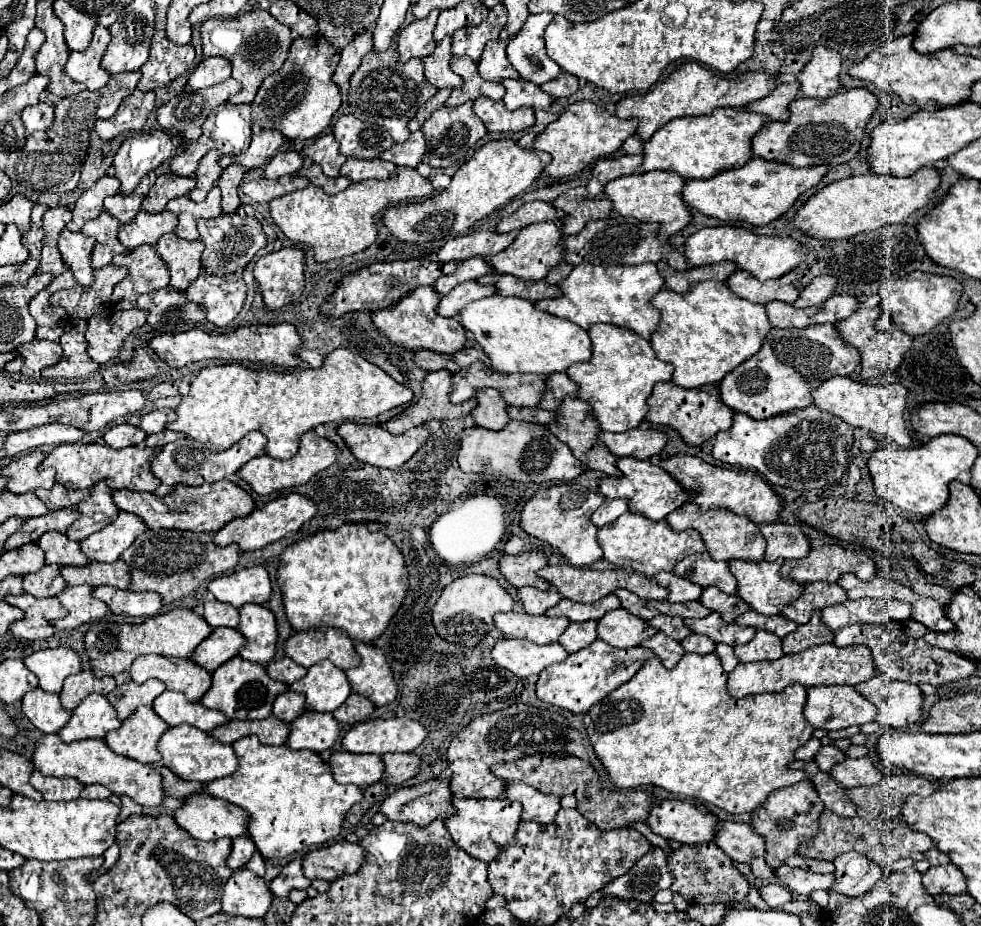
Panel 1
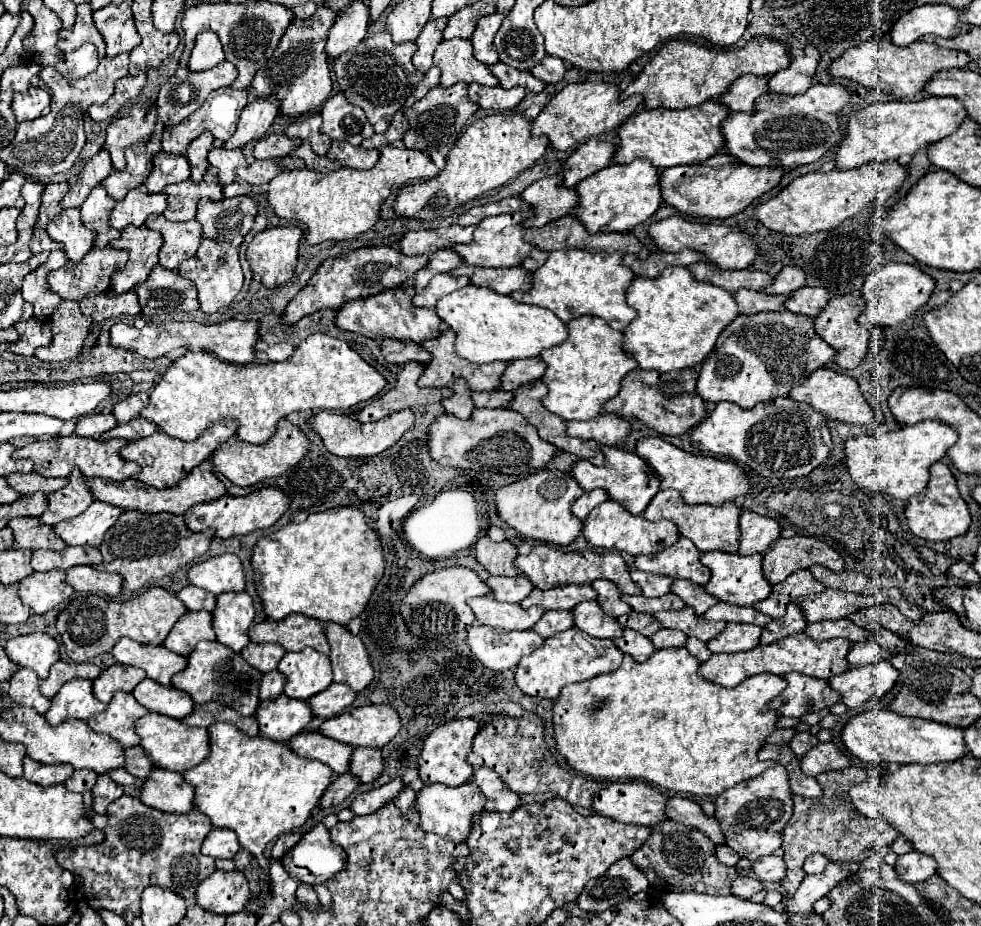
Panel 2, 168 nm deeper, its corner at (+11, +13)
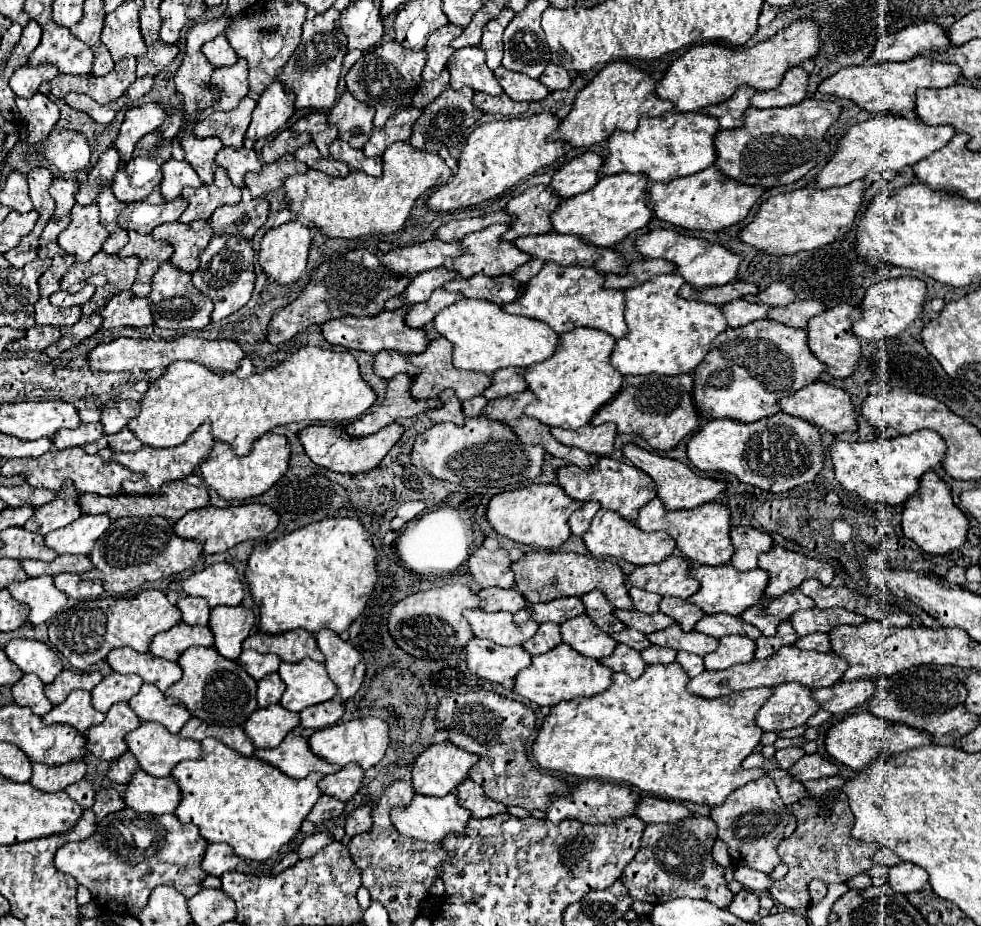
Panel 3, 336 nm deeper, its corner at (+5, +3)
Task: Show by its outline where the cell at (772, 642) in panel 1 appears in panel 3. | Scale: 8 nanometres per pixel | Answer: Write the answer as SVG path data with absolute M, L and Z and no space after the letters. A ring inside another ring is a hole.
M722 636L718 650L704 656L706 670L722 670L734 664L750 662L756 652L756 642L746 636Z

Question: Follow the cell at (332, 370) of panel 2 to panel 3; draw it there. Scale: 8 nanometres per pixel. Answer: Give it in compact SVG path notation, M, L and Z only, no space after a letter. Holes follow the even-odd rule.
M304 346L290 358L286 358L276 368L252 374L248 378L238 378L236 374L216 374L196 362L174 362L166 368L166 372L152 382L150 390L142 398L142 410L138 418L130 422L130 430L138 434L138 438L152 448L172 448L186 442L186 438L196 432L204 422L212 422L212 434L228 442L238 456L246 456L254 442L260 440L266 432L276 426L284 426L290 422L346 422L364 414L376 402L376 392L362 378L356 358L350 352L336 352L318 346Z

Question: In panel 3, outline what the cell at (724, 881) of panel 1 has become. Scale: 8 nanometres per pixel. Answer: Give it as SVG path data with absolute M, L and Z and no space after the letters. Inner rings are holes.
M694 816L674 824L648 824L642 836L640 852L626 866L622 882L634 900L660 904L680 896L702 898L720 908L730 906L734 894L724 878L724 868L714 862L712 844L716 842L716 824L710 818Z

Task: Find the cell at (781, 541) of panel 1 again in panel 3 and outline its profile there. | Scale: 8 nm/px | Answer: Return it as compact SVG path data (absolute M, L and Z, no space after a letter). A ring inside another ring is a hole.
M732 526L730 530L734 542L732 566L738 570L750 570L758 566L758 554L770 550L774 546L770 534L752 528L752 526Z

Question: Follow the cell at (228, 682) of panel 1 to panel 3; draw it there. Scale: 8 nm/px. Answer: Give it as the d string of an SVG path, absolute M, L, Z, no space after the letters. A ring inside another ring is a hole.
M190 648L178 664L184 676L166 690L166 696L180 700L192 716L206 720L208 724L220 726L242 726L252 712L258 710L256 702L256 680L238 662L226 660L214 648Z

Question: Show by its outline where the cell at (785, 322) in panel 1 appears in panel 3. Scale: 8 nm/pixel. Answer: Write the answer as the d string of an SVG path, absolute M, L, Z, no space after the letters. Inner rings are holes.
M742 298L722 306L722 312L726 314L730 328L740 328L740 326L746 326L754 320L766 318L768 310L770 310L770 306L766 306L766 304L754 304L754 302L742 300Z

